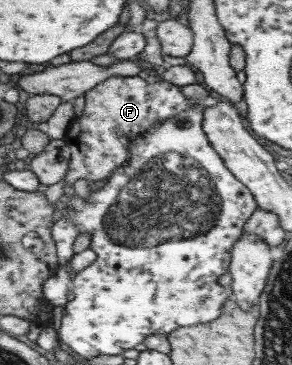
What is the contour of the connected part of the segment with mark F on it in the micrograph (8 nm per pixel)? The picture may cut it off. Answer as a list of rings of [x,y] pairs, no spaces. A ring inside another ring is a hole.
[[[145,74],[138,76],[112,76],[103,83],[98,84],[85,94],[85,108],[79,118],[76,118],[69,126],[64,139],[70,148],[70,166],[68,174],[63,180],[63,196],[70,200],[75,198],[74,182],[84,178],[89,184],[100,185],[110,179],[114,172],[123,167],[131,159],[132,144],[140,140],[156,123],[172,119],[184,111],[192,110],[195,105],[188,102],[188,96],[183,92],[180,85],[160,79],[149,79]]]

